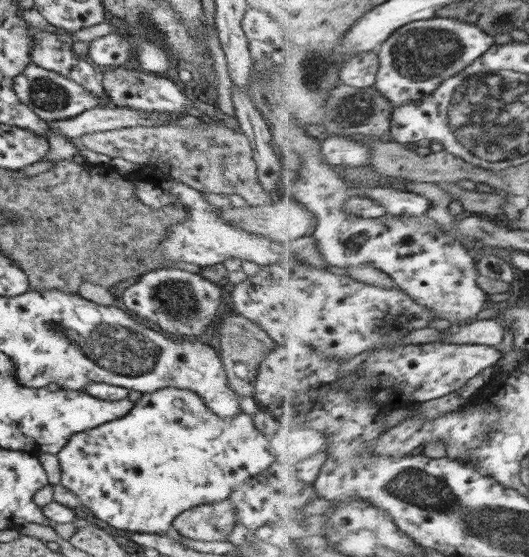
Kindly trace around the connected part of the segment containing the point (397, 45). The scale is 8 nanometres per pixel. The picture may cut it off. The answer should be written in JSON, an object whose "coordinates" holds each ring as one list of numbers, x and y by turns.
{"coordinates":[[436,17,401,27,379,48,378,90,396,108,434,94,450,77,470,67,496,44,494,36,479,24]]}

